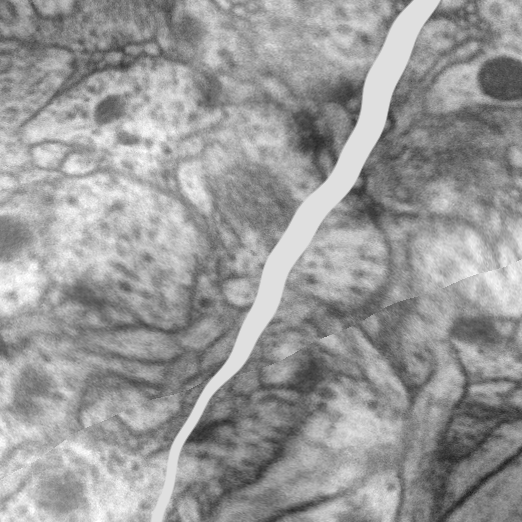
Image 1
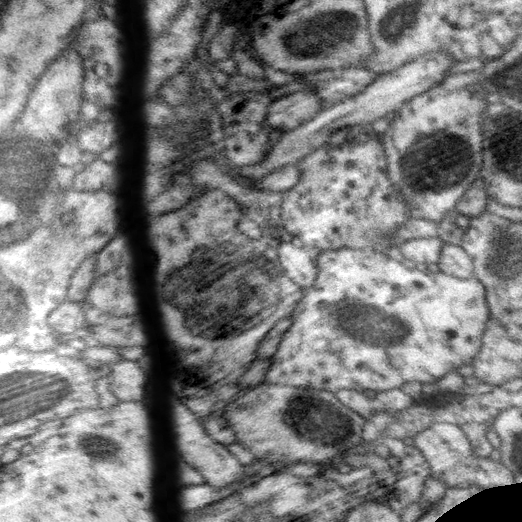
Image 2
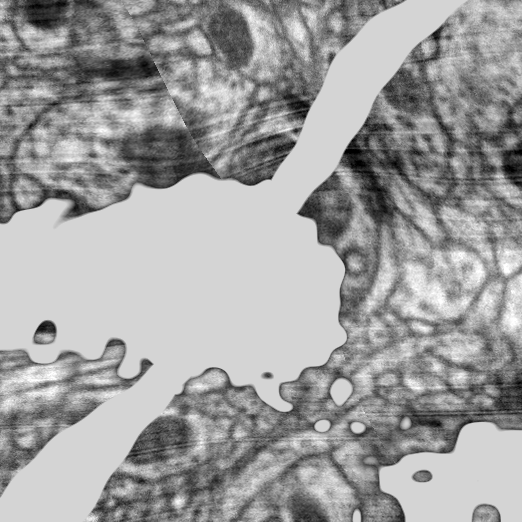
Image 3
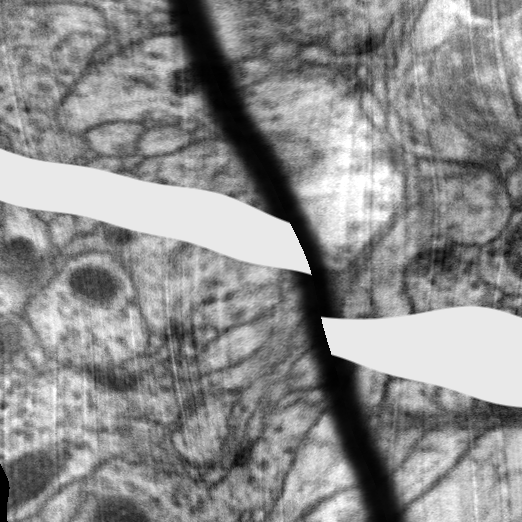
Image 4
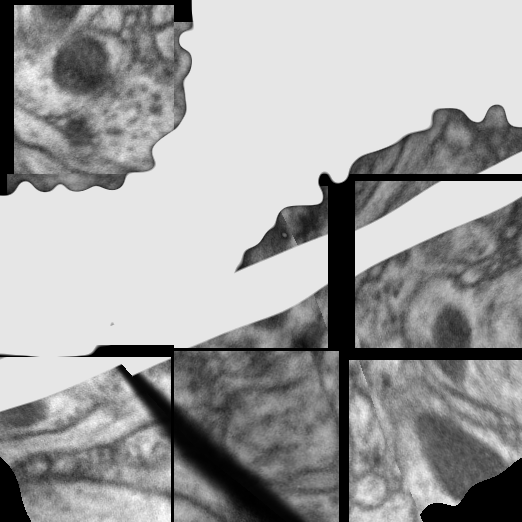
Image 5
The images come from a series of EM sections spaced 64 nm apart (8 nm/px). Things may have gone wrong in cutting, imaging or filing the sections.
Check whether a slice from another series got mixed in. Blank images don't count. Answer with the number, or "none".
none

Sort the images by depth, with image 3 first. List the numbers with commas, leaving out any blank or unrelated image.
3, 2, 5, 1, 4

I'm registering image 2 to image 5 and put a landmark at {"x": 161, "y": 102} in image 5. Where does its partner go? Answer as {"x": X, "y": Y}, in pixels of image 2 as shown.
{"x": 360, "y": 220}

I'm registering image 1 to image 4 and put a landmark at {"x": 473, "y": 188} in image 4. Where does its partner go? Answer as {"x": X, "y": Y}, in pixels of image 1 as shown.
{"x": 461, "y": 255}

